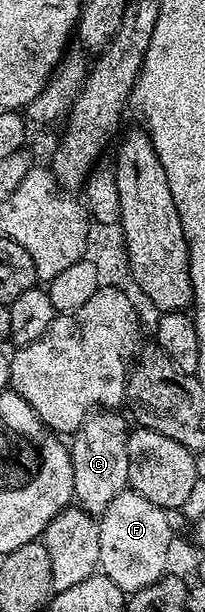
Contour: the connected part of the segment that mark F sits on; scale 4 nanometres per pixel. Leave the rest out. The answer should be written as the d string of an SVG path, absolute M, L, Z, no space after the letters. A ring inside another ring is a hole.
M127 487L122 493L116 495L108 507L100 515L98 530L100 531L100 573L101 576L112 579L116 587L129 595L156 583L167 576L166 564L170 561L170 517L167 510L156 507L156 503L148 503L144 495Z

